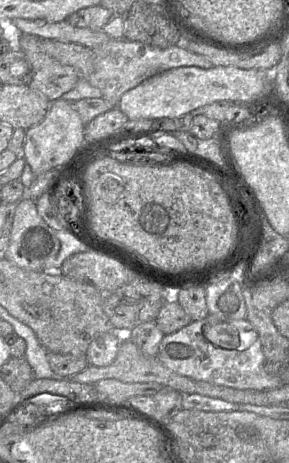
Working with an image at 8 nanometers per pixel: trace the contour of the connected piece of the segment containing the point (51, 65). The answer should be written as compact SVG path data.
M23 34L20 36L19 45L34 70L29 88L42 93L52 102L72 90L80 76L76 69L62 65L41 51L40 39L33 35Z

